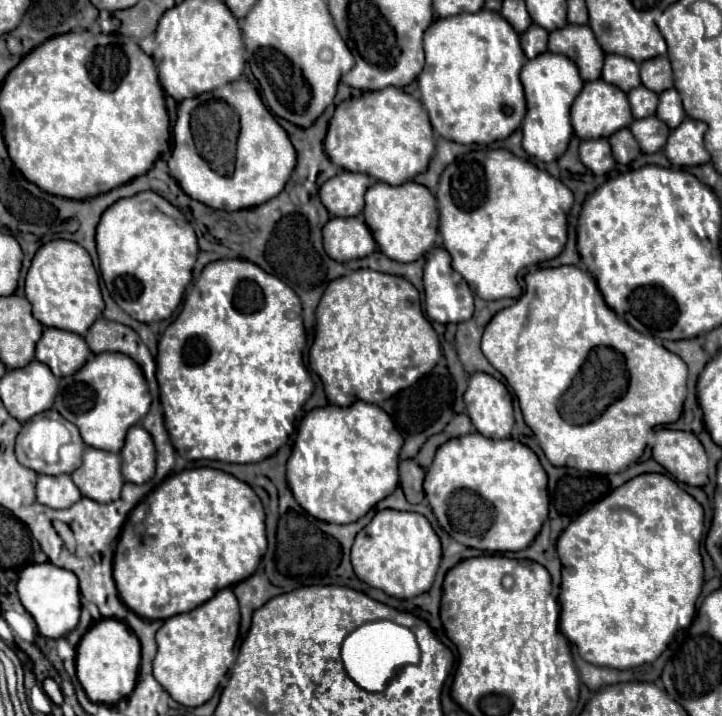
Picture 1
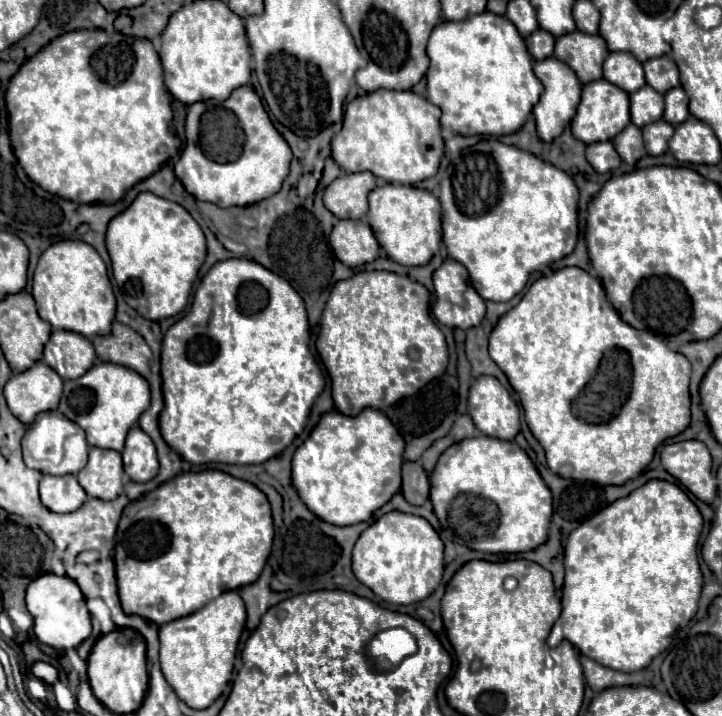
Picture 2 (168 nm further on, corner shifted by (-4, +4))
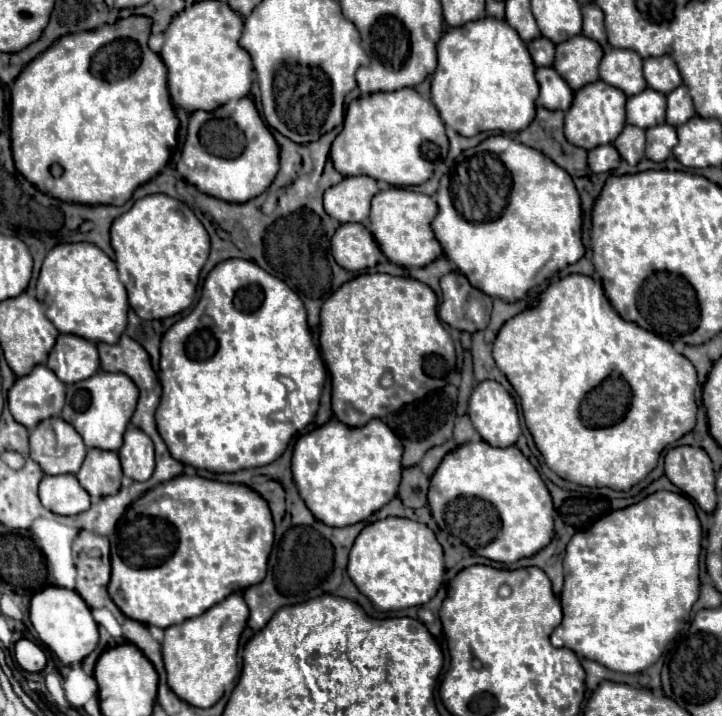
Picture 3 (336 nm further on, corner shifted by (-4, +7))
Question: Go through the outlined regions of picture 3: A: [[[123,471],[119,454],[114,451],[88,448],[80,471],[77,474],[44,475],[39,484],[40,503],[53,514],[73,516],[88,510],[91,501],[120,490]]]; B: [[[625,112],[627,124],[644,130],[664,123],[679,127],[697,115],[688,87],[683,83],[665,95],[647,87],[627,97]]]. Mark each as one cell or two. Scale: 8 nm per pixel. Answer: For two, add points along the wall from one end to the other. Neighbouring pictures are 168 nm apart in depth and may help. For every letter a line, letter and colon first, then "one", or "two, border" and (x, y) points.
A: two, border (75, 475), (80, 486), (92, 499)
B: two, border (665, 95), (664, 109), (665, 122)

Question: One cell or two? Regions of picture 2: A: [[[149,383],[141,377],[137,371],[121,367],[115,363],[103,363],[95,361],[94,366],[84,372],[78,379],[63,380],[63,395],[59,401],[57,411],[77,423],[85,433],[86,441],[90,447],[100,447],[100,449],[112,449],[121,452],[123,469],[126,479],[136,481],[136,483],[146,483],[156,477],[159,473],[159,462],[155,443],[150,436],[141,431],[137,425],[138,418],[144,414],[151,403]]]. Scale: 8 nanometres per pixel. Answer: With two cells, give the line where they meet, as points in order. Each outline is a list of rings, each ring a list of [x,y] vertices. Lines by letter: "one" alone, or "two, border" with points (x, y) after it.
A: two, border (136, 424), (127, 431), (122, 451)

